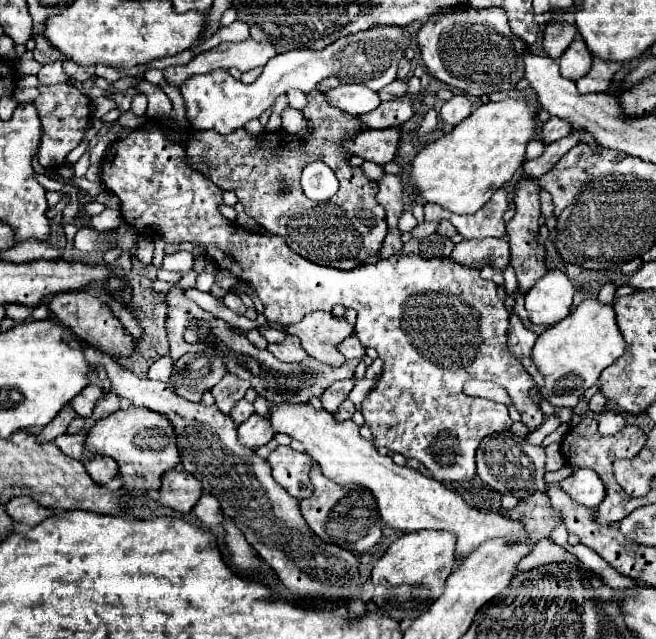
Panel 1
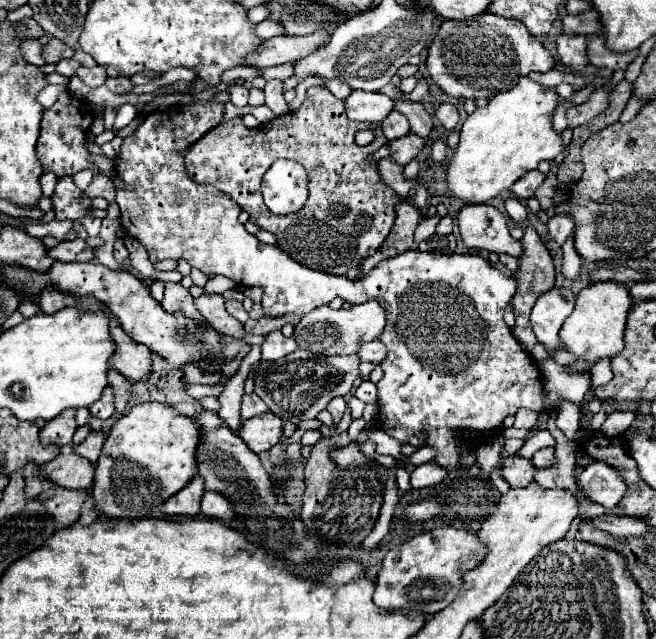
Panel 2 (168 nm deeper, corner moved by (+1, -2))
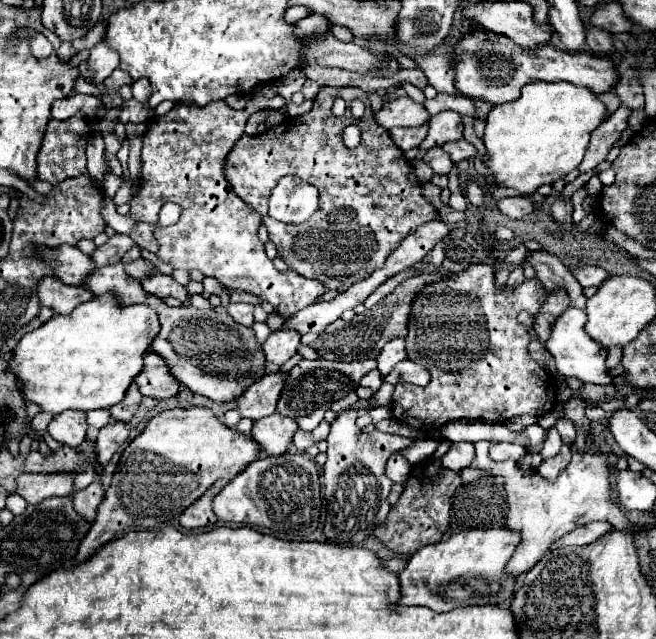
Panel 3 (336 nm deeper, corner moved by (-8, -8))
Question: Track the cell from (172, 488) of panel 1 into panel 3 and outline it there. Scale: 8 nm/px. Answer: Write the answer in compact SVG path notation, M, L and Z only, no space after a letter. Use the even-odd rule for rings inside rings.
M216 481L194 505L190 505L182 515L180 515L180 525L184 529L198 529L206 525L214 525L218 519L214 517L212 511L212 501L214 497L224 489L224 481Z

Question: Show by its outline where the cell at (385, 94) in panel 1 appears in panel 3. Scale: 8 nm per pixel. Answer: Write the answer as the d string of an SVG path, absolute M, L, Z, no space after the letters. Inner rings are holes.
M460 139L460 141L456 141L456 143L442 145L442 149L444 149L446 153L450 153L450 157L452 157L454 163L460 163L460 161L464 161L464 159L472 159L472 157L476 157L476 153L478 153L476 147L470 145L468 141L464 141L464 139Z

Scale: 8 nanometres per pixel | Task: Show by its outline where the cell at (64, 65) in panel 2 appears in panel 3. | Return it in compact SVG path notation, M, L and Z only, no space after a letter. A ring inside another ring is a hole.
M98 43L92 47L86 65L90 71L94 71L94 81L102 83L120 65L118 51L108 49L108 45L104 45L104 43Z

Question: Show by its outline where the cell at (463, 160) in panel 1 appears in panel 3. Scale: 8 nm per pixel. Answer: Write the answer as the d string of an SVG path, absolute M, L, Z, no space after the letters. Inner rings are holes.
M530 83L522 97L494 105L488 113L484 145L490 159L486 167L494 171L498 185L518 193L534 193L540 185L552 185L574 171L588 149L590 133L608 117L606 105L586 87L572 83Z

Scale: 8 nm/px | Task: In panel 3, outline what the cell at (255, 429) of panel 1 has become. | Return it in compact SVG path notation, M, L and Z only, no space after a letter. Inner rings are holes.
M272 413L260 421L254 421L252 437L258 441L262 451L270 457L278 457L286 453L292 443L292 435L298 431L298 425L280 413Z

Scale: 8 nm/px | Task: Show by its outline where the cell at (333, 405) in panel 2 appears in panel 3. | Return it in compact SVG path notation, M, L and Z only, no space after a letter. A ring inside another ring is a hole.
M354 409L338 413L326 439L328 461L324 465L322 481L328 515L324 523L324 535L336 545L360 545L374 533L374 527L386 519L390 511L386 497L392 489L392 481L384 475L386 459L414 443L414 439L380 433L376 429L360 429L356 419L358 413Z

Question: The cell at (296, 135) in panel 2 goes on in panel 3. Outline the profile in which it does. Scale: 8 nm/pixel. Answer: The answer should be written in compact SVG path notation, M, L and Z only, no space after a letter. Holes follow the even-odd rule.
M322 87L314 99L312 111L308 111L306 115L286 117L280 125L256 137L244 135L236 143L236 147L228 153L226 179L230 181L236 195L242 197L244 203L248 203L254 211L262 215L262 223L266 225L270 241L276 245L280 259L298 275L322 281L326 289L336 289L336 291L346 291L352 283L362 281L372 271L380 269L386 257L402 243L404 237L408 237L414 229L418 229L426 221L434 221L438 215L436 207L424 199L422 185L418 183L412 163L404 159L404 153L394 145L390 133L374 121L370 111L370 99L358 87L338 87L338 89ZM336 97L342 97L346 101L346 113L342 117L332 115L332 103L336 101ZM354 99L360 99L366 105L364 117L360 119L352 117L350 113L350 105ZM348 125L356 125L362 133L362 141L354 149L348 149L342 141L342 129ZM284 175L302 177L304 181L310 181L310 185L318 187L320 205L318 211L310 217L310 221L294 225L294 223L280 223L266 215L271 192Z

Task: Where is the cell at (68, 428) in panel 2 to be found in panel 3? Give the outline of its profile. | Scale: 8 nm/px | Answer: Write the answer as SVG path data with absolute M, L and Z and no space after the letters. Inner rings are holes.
M60 413L48 425L48 433L64 445L82 445L86 439L86 413Z

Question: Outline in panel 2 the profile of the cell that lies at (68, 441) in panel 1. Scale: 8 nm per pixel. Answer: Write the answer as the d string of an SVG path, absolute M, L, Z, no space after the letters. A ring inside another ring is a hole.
M91 431L83 443L79 445L71 445L73 453L89 459L91 463L97 463L97 457L101 453L101 447L103 447L103 441L105 441L105 435L101 431Z

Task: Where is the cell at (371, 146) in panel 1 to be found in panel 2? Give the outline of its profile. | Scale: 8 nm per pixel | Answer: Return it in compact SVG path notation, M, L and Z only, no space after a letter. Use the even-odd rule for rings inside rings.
M409 133L409 135L401 137L401 139L389 141L389 143L387 143L387 147L389 147L389 151L391 151L389 159L395 161L395 163L399 163L399 165L407 165L407 163L421 151L423 145L425 145L425 139L421 139L421 137L415 135L415 133Z

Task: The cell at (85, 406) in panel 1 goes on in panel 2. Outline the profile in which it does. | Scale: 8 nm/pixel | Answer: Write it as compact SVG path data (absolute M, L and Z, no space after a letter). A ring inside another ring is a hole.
M107 387L101 395L101 399L97 399L97 403L89 405L89 411L93 417L99 417L99 419L109 419L113 413L115 413L115 407L113 407L113 393L111 393L111 387Z

